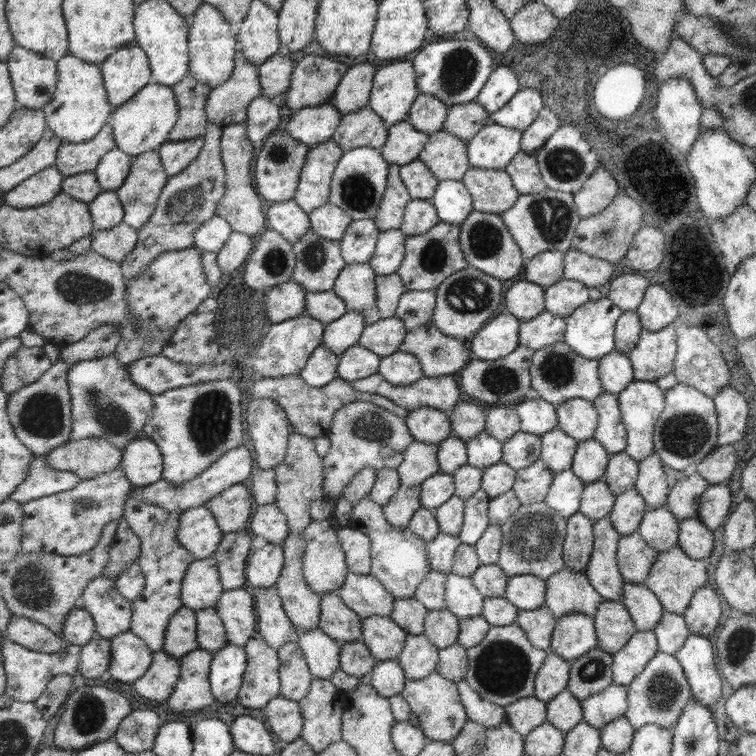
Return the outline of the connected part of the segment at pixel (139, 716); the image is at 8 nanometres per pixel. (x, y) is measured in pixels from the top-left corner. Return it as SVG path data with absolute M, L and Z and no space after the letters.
M135 710L124 718L113 740L129 755L153 750L162 725L163 720L157 712Z

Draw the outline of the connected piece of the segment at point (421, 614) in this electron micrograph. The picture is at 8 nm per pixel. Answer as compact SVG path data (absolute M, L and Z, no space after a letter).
M415 597L397 598L392 619L400 623L408 634L424 634L426 631L426 618L430 610Z

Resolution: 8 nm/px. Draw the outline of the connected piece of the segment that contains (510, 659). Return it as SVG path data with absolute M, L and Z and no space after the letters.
M518 622L509 626L492 626L481 644L468 649L468 674L464 680L483 698L508 707L535 693L536 673L546 657L546 651L528 641Z

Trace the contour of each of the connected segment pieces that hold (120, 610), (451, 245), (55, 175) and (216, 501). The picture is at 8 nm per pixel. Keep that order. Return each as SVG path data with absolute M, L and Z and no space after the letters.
M102 574L93 579L81 597L83 608L94 618L96 632L113 639L132 628L133 601L125 598L115 579Z
M439 221L429 232L409 236L406 241L406 257L398 270L408 290L436 290L452 274L469 266L461 248L460 225Z
M54 166L34 174L4 196L5 204L20 208L31 208L51 202L59 193L66 177Z
M241 484L233 485L204 505L216 515L218 525L225 533L246 528L253 514L254 496Z

